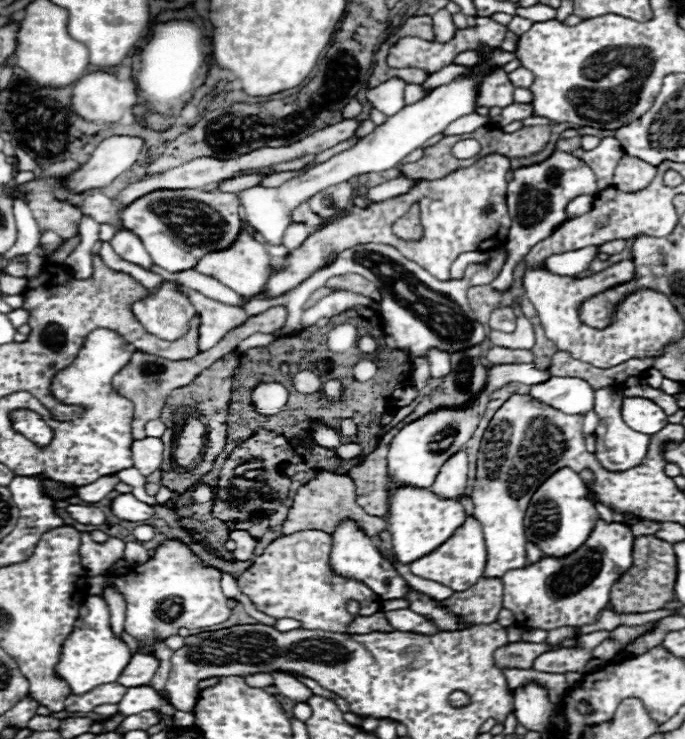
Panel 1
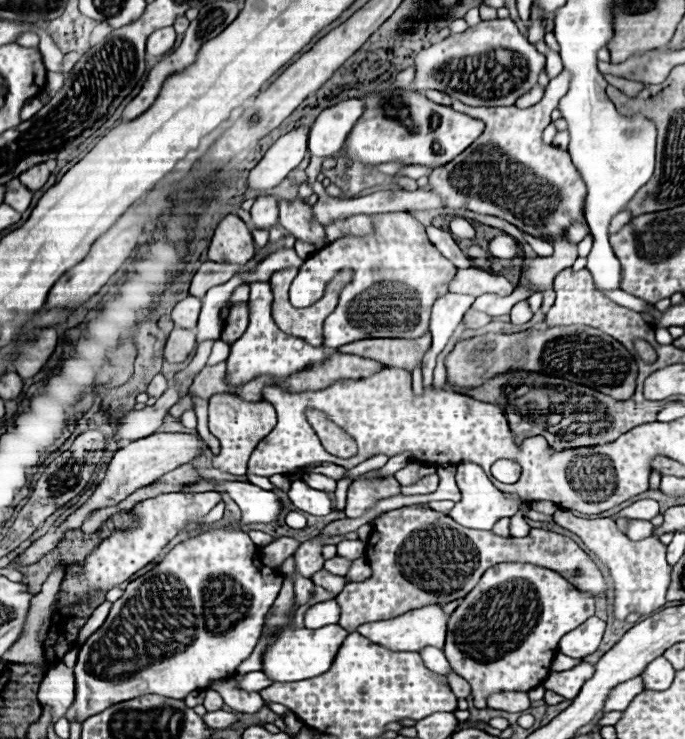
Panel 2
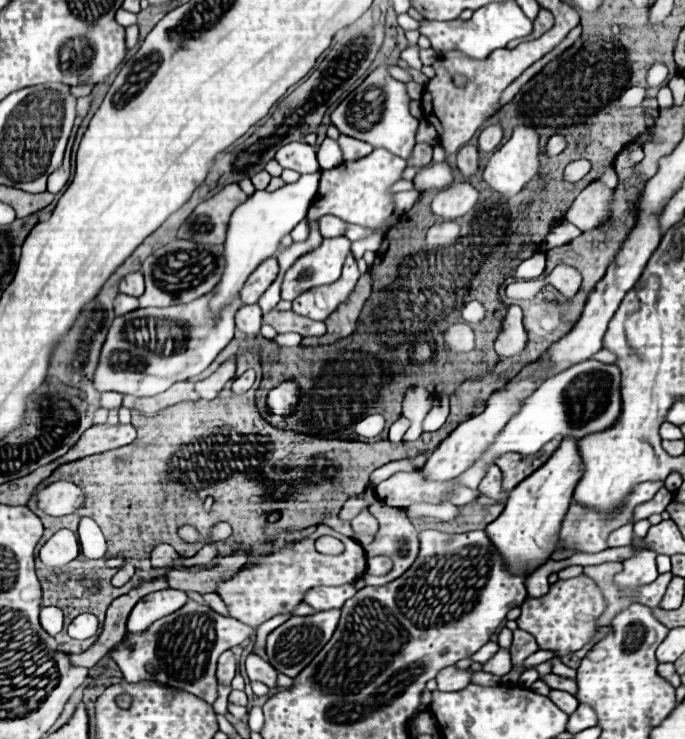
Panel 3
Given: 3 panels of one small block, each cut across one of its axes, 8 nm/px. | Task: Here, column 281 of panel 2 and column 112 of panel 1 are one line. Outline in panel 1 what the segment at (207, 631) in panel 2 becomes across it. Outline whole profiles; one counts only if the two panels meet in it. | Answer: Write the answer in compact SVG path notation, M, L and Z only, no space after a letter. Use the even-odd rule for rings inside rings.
M164 542L156 548L156 554L146 564L134 564L122 576L94 576L88 584L88 594L102 596L106 586L116 588L126 600L126 634L130 634L138 644L140 654L148 654L150 646L160 640L166 642L170 636L176 636L180 628L204 628L214 626L230 618L232 610L228 608L228 598L222 594L220 588L220 572L216 568L204 566L182 542Z

